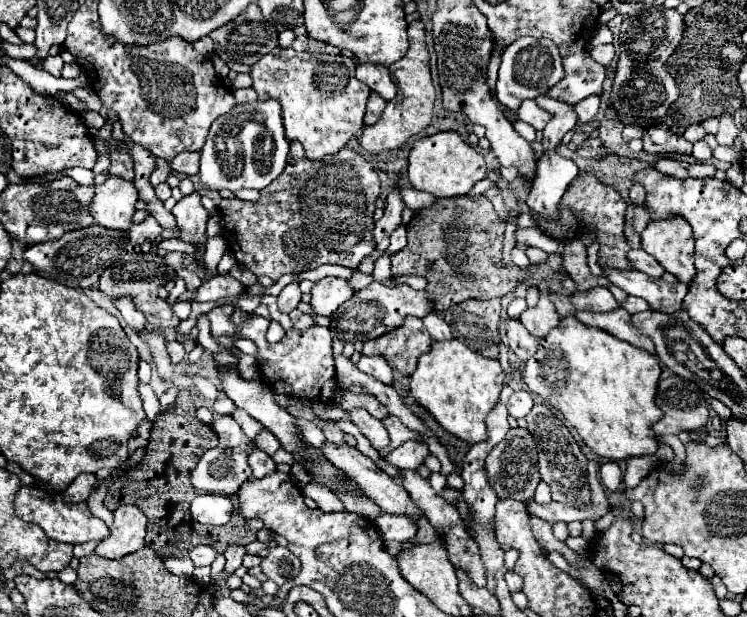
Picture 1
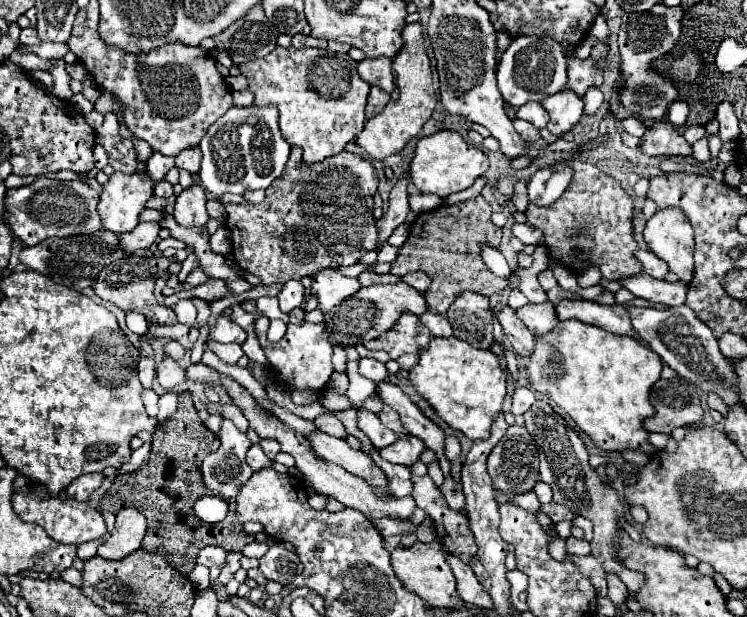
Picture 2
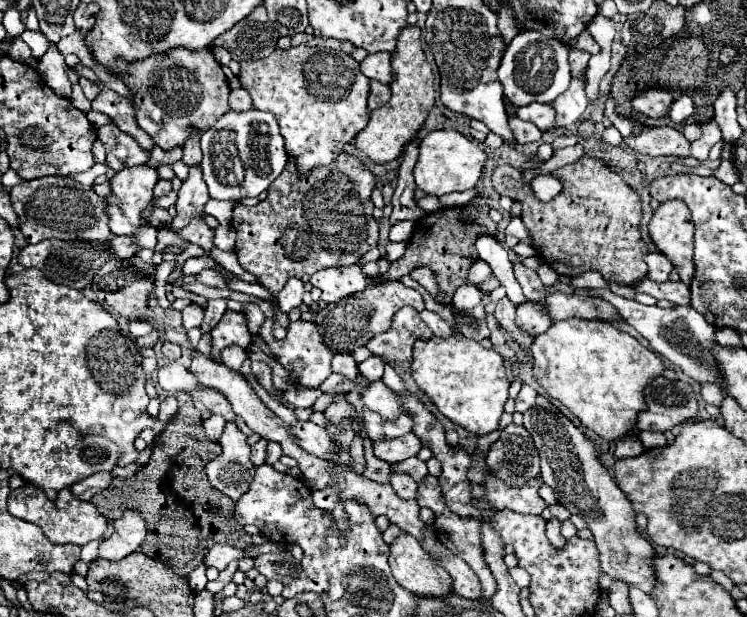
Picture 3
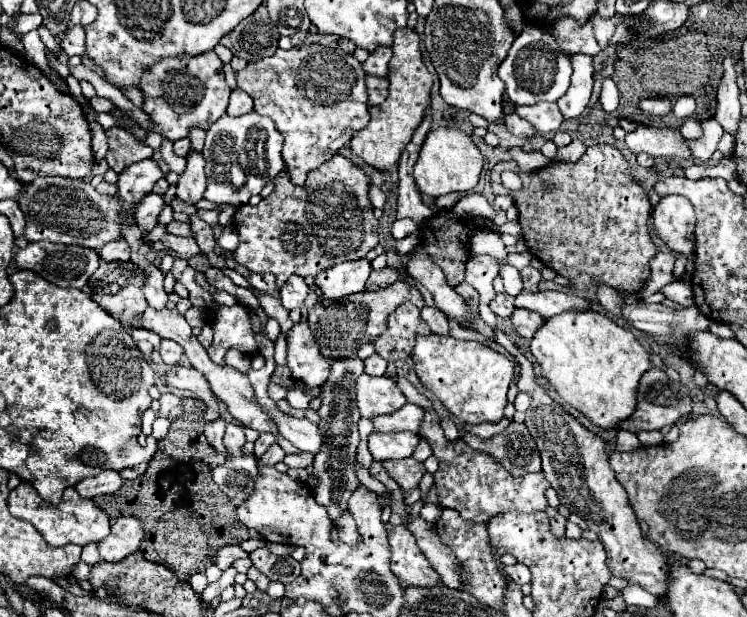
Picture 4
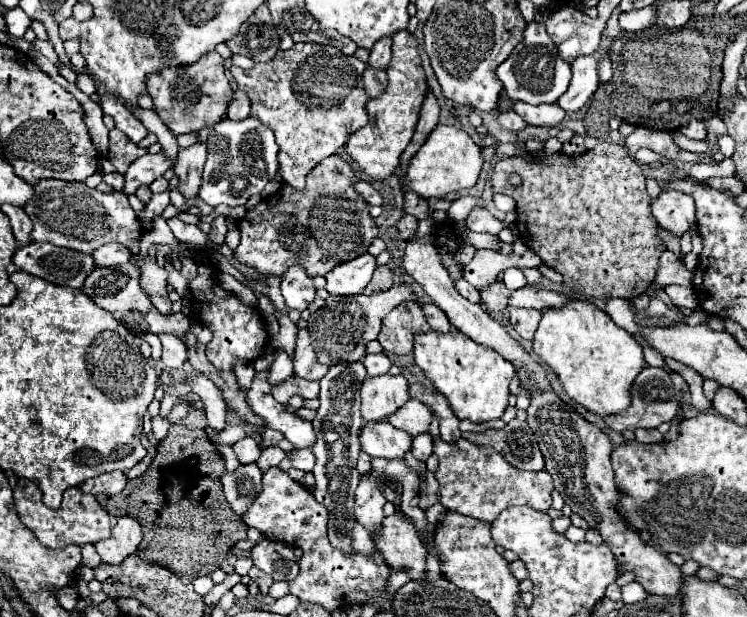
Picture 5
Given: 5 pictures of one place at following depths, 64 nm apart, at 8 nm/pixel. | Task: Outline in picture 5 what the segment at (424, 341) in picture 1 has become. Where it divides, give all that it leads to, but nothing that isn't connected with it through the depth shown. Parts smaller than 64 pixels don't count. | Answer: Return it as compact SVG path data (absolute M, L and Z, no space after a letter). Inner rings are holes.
M406 300L398 304L384 320L382 320L382 332L378 336L378 342L384 348L384 354L408 354L412 352L414 334L430 330L428 322L424 320L422 306L414 300Z

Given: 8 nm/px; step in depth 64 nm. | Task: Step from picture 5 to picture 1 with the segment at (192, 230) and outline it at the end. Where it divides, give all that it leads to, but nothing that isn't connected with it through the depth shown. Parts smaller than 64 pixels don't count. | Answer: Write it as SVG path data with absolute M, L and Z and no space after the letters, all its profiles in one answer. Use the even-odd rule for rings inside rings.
M194 190L192 194L184 196L172 208L172 214L182 230L182 240L190 244L206 244L206 222L210 214L202 206L202 196Z

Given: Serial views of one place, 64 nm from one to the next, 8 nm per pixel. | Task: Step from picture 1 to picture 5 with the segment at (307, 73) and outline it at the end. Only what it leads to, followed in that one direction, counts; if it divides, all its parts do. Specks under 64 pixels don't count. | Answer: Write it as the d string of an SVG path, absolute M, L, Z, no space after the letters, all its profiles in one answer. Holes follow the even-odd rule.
M294 44L290 50L278 50L276 58L266 64L256 64L252 70L242 70L232 66L230 72L234 74L238 88L244 90L252 102L250 114L262 120L262 124L268 124L272 128L276 142L280 146L278 152L278 180L282 184L288 184L296 190L304 188L304 176L326 156L336 154L338 148L346 144L346 138L366 126L368 114L366 114L366 102L368 94L362 86L362 72L366 70L366 64L360 62L354 56L342 54L334 46L324 44Z

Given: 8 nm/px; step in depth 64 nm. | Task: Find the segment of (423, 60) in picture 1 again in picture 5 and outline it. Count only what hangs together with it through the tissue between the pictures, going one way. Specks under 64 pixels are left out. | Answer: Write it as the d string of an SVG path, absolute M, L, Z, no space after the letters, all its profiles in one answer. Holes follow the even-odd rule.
M400 30L394 34L392 40L394 40L392 60L386 68L388 86L378 98L368 100L366 104L366 112L370 118L368 124L356 130L352 136L348 136L348 142L346 142L346 152L352 156L358 168L372 180L386 180L388 176L392 176L392 172L396 172L400 164L400 156L406 144L410 144L410 138L414 134L418 112L424 102L424 94L428 90L416 38L406 30Z

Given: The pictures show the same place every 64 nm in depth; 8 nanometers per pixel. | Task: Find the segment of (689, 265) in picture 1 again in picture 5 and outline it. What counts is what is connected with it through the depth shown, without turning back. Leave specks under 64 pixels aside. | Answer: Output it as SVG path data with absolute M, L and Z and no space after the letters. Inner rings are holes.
M662 190L660 196L650 202L650 208L660 228L670 230L672 234L688 232L696 214L692 196L676 190Z

